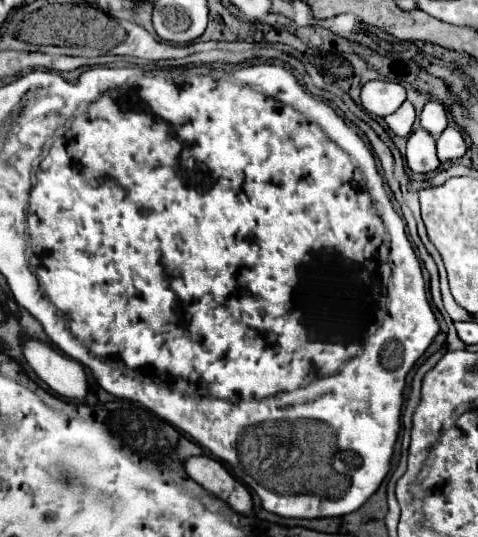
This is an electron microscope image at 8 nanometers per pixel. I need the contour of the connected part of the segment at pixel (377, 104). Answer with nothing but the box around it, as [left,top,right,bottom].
[361,80,405,118]

